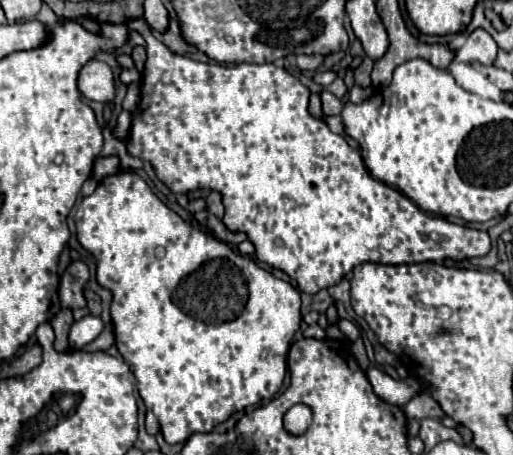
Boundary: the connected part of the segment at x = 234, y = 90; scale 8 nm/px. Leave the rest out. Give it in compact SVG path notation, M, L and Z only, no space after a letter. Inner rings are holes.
M144 18L134 19L127 23L130 31L142 33L142 27L147 25L147 61L145 61L145 71L141 77L141 101L137 109L133 111L133 121L127 137L127 151L129 155L149 161L157 173L157 177L173 191L173 193L189 193L193 189L213 189L221 193L223 205L225 205L225 217L223 223L229 231L241 231L247 233L249 241L255 245L255 255L261 263L267 263L269 267L281 269L287 273L293 281L297 281L299 289L307 295L315 295L321 289L327 289L331 285L337 285L349 271L353 271L355 265L361 265L365 261L373 263L387 263L387 265L403 265L403 263L443 263L445 259L453 261L463 261L469 257L483 257L489 253L491 243L487 231L477 231L469 227L461 227L455 223L449 223L447 219L423 213L411 199L407 199L403 193L399 193L395 187L389 187L367 171L359 151L349 147L349 143L341 137L335 135L323 119L317 119L309 113L309 95L311 91L291 73L287 73L283 67L277 67L273 63L263 63L263 65L253 65L253 63L239 63L239 65L213 65L213 63L201 63L193 61L189 57L173 53L169 47L165 47L161 41L157 41L151 33L151 28Z

